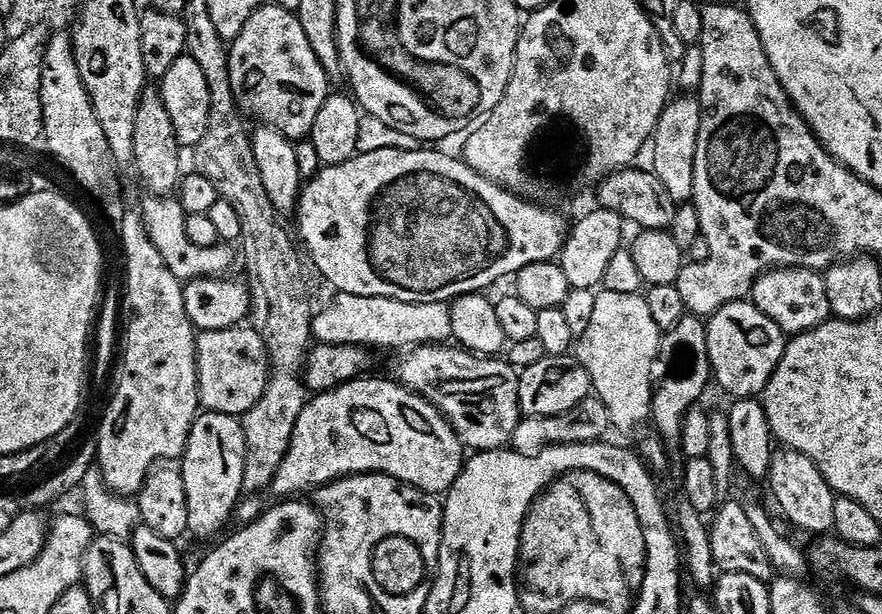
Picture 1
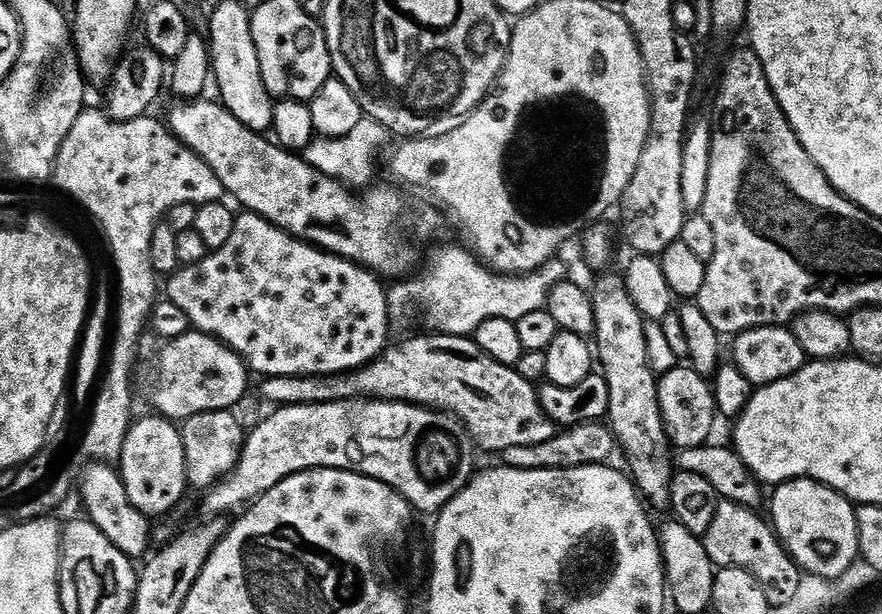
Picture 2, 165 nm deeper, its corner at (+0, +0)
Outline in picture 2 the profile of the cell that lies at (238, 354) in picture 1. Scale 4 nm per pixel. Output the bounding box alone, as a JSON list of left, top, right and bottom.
[152,330,250,422]

